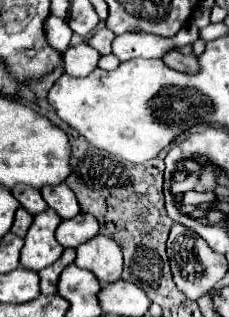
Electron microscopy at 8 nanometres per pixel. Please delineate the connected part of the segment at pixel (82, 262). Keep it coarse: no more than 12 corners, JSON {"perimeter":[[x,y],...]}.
{"perimeter":[[97,234],[77,246],[79,268],[101,286],[121,278],[123,254],[117,242]]}

